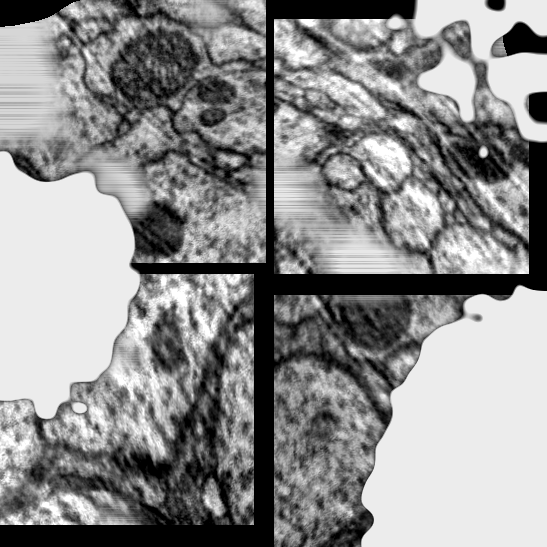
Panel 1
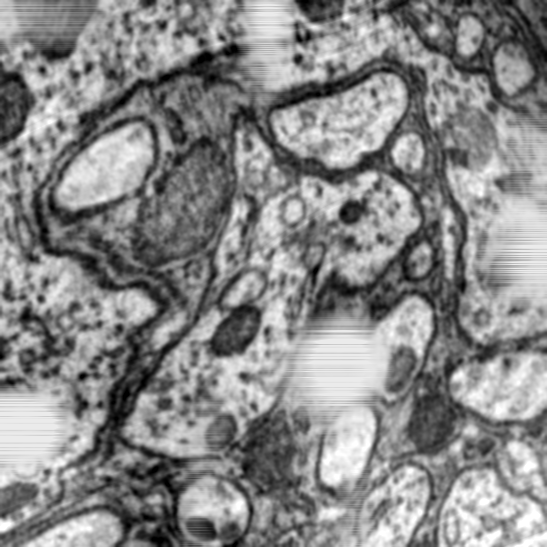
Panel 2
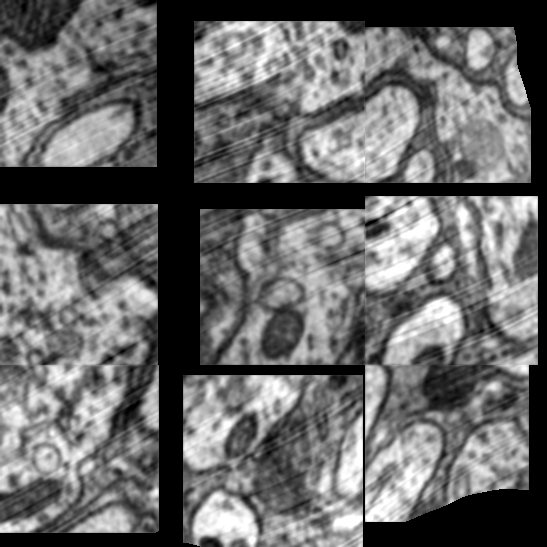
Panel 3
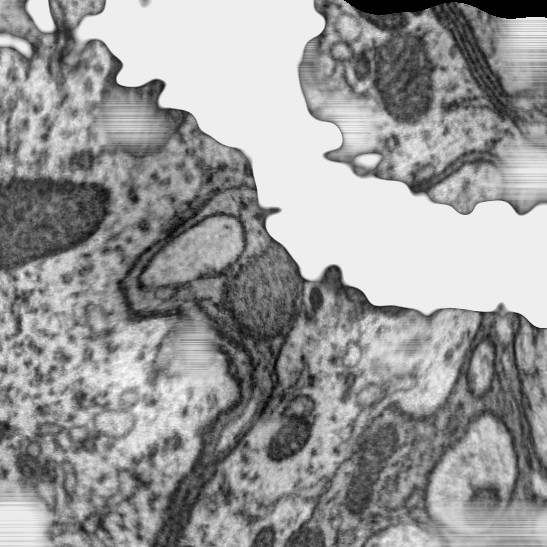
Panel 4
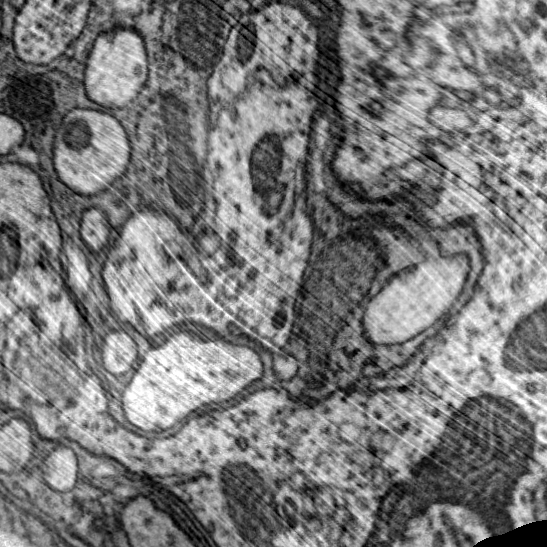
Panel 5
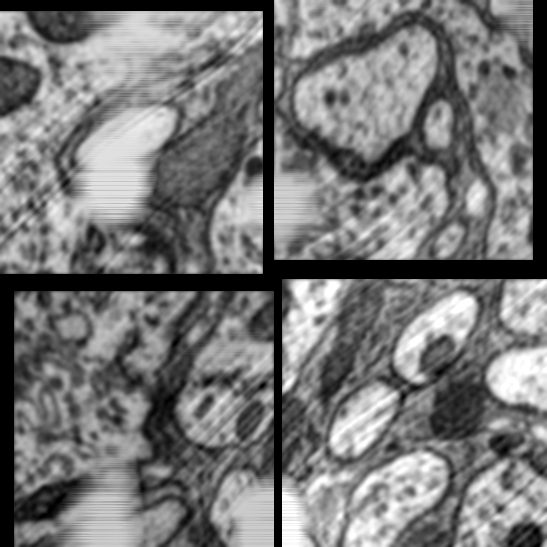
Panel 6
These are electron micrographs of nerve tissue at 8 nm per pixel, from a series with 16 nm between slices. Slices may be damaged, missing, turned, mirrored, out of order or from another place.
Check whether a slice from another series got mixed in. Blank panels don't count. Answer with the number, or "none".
1

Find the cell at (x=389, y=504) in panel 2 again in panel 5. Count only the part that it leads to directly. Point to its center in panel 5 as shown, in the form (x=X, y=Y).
(x=51, y=17)

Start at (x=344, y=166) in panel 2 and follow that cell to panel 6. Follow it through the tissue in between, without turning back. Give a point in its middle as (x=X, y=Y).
(x=372, y=98)

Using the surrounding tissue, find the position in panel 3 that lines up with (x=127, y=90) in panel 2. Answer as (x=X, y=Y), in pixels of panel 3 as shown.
(x=116, y=81)

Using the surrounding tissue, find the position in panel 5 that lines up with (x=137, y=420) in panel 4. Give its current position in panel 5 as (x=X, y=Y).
(x=425, y=123)

